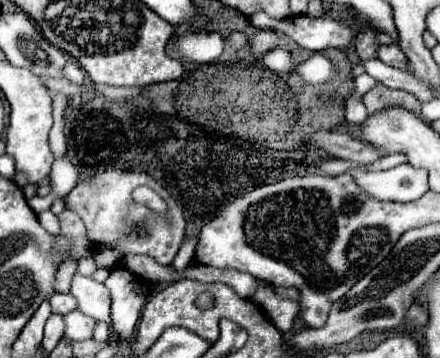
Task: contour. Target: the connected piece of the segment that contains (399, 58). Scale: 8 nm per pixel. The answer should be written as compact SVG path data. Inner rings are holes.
M379 45L377 47L377 59L381 59L383 63L397 67L397 69L407 69L407 61L403 51L399 49L399 45Z

